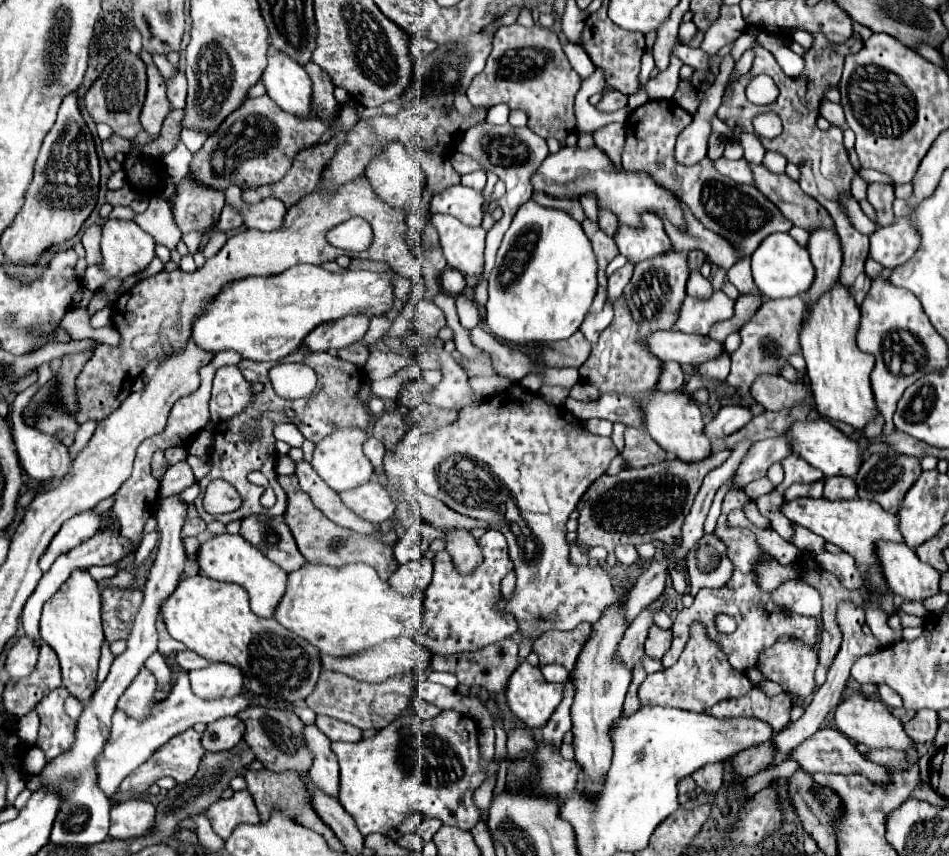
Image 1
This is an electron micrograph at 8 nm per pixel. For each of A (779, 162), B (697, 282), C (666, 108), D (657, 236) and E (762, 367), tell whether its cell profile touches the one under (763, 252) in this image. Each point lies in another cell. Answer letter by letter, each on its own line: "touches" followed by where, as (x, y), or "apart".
A: apart
B: apart
C: touches (766, 238)
D: apart
E: touches (783, 297)

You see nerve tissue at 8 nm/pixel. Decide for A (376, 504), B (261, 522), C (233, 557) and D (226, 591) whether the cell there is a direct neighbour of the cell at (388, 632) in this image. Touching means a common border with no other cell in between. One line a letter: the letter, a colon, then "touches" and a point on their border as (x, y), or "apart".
A: apart
B: touches (297, 568)
C: touches (282, 595)
D: touches (297, 634)

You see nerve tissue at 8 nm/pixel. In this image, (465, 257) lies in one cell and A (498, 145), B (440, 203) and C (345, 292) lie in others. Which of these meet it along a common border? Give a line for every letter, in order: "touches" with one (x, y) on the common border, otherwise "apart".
A: touches (483, 254)
B: touches (457, 218)
C: apart

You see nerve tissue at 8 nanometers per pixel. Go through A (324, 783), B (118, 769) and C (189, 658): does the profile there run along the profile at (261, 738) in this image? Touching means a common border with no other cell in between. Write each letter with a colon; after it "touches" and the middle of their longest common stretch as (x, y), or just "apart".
A: touches (307, 748)
B: touches (244, 709)
C: apart

